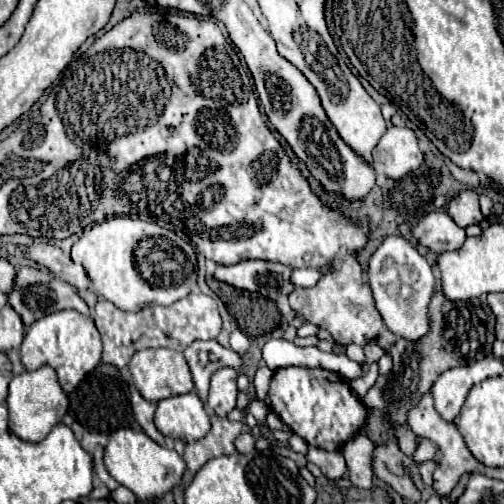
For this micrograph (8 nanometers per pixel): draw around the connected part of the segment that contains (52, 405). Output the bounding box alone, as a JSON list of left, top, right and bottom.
[6,366,68,442]

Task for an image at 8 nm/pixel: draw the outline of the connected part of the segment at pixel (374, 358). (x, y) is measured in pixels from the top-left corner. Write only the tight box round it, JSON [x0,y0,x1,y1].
[362,342,385,373]

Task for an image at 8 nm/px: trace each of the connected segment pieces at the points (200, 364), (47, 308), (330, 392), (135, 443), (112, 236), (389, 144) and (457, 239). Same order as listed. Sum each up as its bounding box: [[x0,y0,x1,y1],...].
[[184,340,246,402],[6,266,88,326],[268,366,368,452],[104,428,186,500],[72,215,174,312],[374,126,424,180],[412,212,466,256]]

